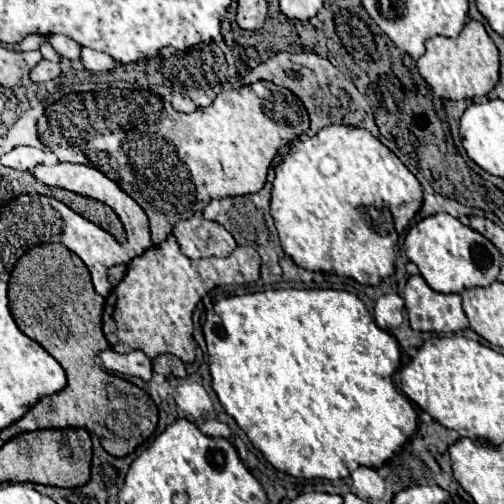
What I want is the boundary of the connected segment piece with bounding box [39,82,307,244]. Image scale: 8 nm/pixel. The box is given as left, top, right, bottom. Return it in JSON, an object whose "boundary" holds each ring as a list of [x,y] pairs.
{"boundary":[[[255,82],[239,90],[227,90],[217,94],[211,106],[197,108],[193,114],[175,112],[173,106],[147,90],[109,88],[101,92],[69,94],[65,102],[55,102],[45,110],[39,120],[39,138],[61,162],[93,166],[117,182],[145,210],[151,222],[153,244],[161,244],[171,234],[173,224],[201,212],[213,198],[259,192],[277,150],[307,132],[301,128],[301,120],[285,108],[285,100],[277,96],[277,88],[279,86],[273,82]]]}

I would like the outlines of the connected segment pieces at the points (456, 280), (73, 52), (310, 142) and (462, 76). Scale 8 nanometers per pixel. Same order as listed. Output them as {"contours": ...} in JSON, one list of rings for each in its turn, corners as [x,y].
{"contours":[[[[433,214],[417,222],[405,236],[405,254],[417,264],[425,282],[441,292],[461,292],[463,288],[489,286],[497,280],[501,268],[501,252],[477,230],[463,226],[457,218],[449,214]]],[[[47,36],[47,42],[49,42],[63,58],[79,60],[81,44],[77,44],[73,38],[69,38],[69,36]]],[[[325,126],[307,140],[295,140],[275,168],[271,192],[271,216],[285,254],[307,270],[335,272],[365,286],[377,286],[393,274],[397,238],[411,222],[399,220],[403,224],[397,224],[393,216],[413,216],[421,204],[423,190],[419,180],[369,130],[353,126]]],[[[469,20],[457,38],[429,38],[425,48],[427,52],[417,60],[417,68],[423,80],[431,86],[431,92],[439,98],[471,100],[475,96],[487,96],[499,82],[499,50],[485,26],[477,20]]]]}

